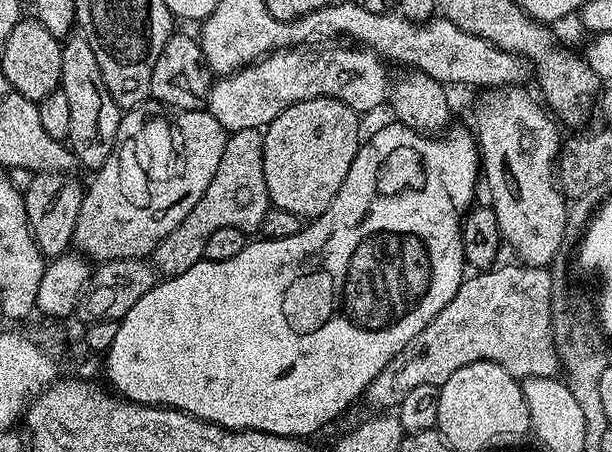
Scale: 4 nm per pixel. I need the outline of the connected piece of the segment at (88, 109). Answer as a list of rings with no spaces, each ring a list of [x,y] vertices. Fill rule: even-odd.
[[[73,32],[63,39],[60,90],[68,105],[67,141],[77,163],[88,172],[101,170],[116,146],[122,111],[114,96],[110,96],[110,88],[102,80],[102,68],[98,68],[98,56],[94,56],[94,48],[83,33]]]

